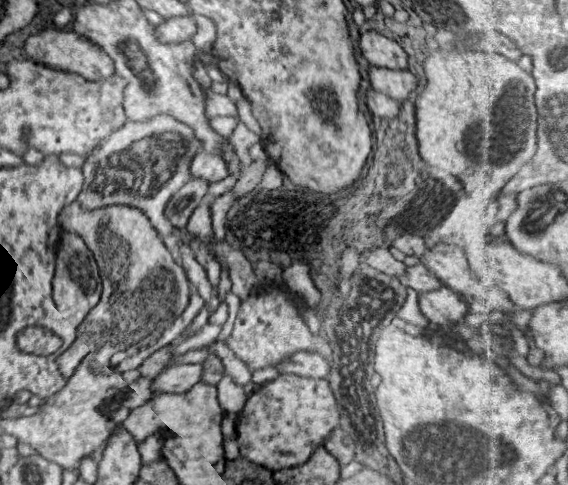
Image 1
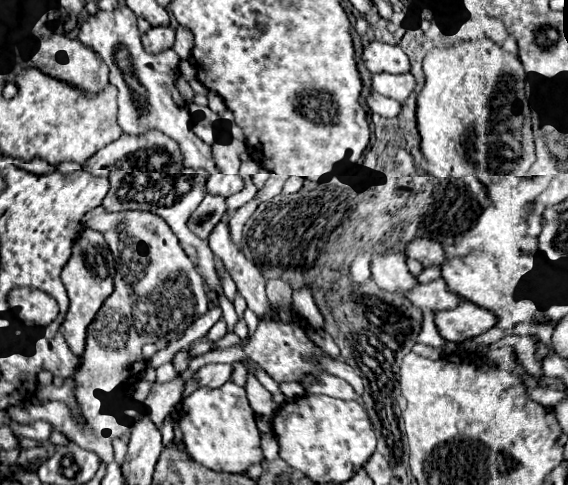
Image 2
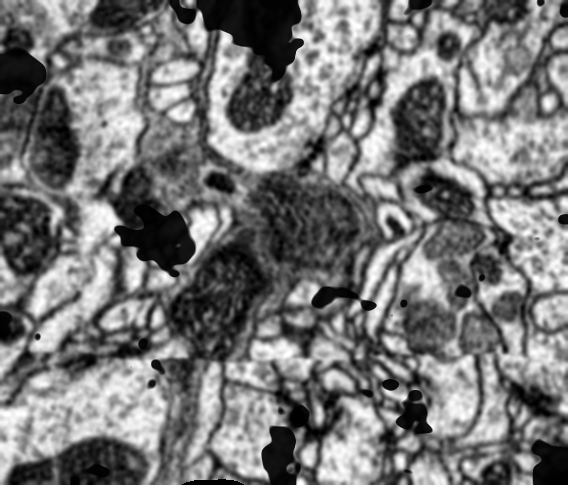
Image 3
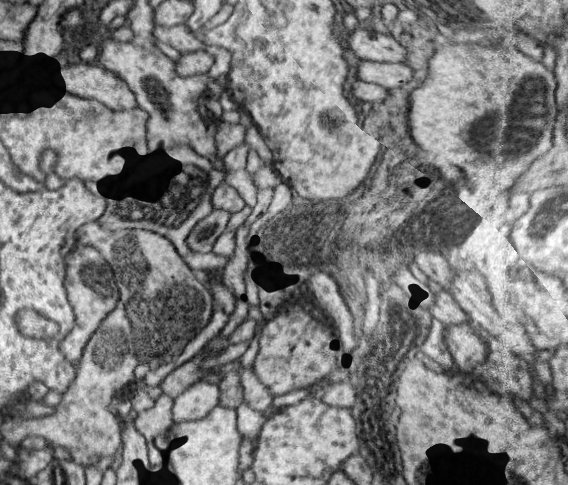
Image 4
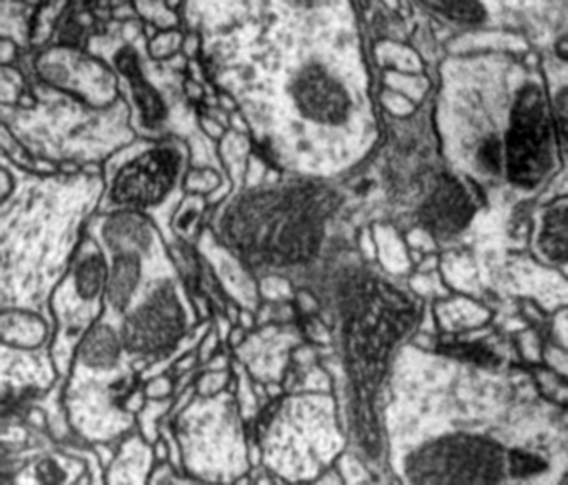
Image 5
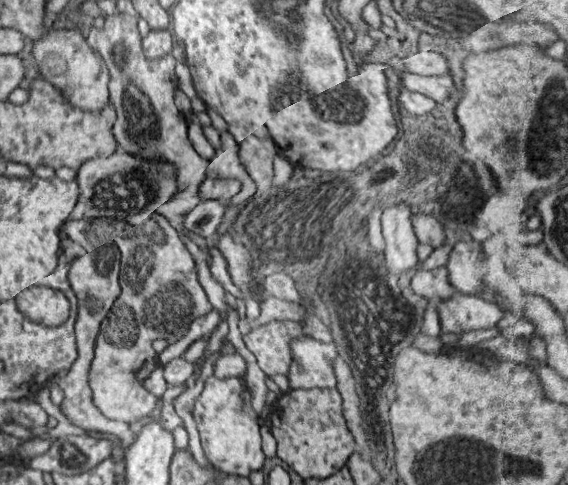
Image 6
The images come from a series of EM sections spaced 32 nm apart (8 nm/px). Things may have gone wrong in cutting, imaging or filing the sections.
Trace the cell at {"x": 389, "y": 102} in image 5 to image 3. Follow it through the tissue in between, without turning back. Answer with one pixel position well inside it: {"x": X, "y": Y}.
{"x": 183, "y": 114}

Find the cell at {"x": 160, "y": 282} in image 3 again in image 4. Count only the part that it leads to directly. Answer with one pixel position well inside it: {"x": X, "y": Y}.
{"x": 446, "y": 311}

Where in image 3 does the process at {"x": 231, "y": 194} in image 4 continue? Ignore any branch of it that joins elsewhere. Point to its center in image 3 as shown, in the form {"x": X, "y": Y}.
{"x": 375, "y": 189}

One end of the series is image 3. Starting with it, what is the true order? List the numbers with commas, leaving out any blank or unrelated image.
3, 6, 5, 2, 1, 4

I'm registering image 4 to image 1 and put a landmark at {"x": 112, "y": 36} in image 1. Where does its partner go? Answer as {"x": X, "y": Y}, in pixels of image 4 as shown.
{"x": 134, "y": 70}

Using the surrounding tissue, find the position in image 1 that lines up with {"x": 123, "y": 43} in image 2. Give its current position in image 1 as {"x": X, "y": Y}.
{"x": 129, "y": 35}

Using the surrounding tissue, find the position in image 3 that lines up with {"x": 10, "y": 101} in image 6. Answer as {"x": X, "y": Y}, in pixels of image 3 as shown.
{"x": 559, "y": 109}

